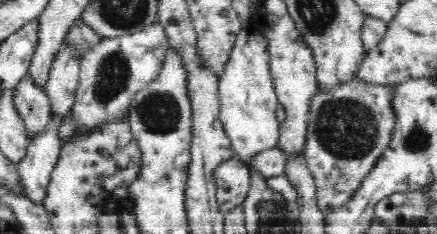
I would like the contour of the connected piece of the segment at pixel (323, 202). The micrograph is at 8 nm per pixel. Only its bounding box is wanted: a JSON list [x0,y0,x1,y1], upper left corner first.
[303,76,395,214]

